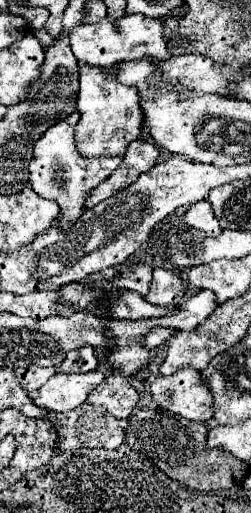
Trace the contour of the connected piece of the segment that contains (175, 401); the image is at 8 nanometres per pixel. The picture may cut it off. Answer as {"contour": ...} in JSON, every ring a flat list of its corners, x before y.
{"contour":[[179,369,173,377,157,377,151,395,159,407,191,421,207,423,213,417,211,393,195,369]]}

